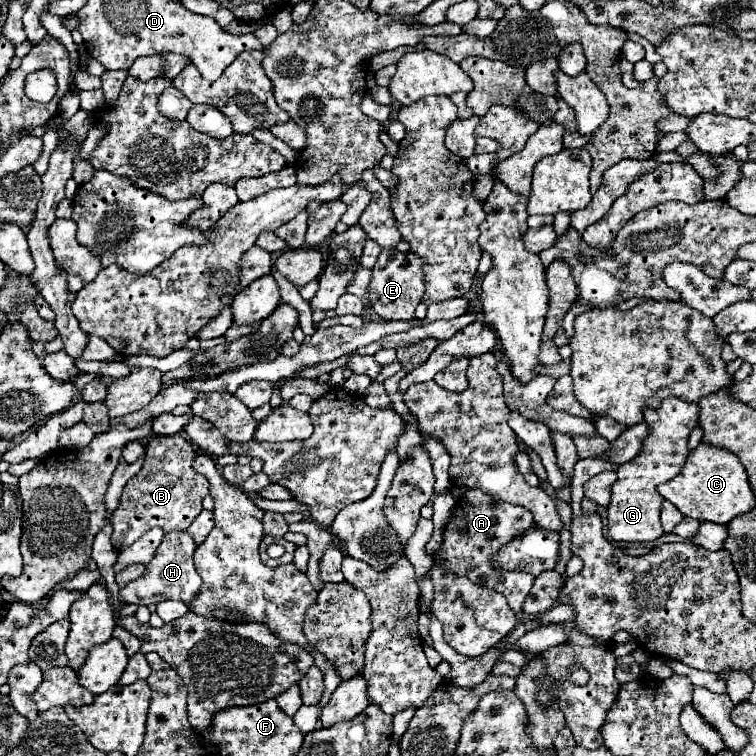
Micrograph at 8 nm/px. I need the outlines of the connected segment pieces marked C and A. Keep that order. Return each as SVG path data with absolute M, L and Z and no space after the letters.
M699 442L699 446L689 452L681 472L669 482L659 484L657 492L675 504L683 516L695 518L699 522L715 522L721 526L727 526L735 516L751 512L755 508L755 494L747 482L747 472L739 458L705 442Z
M477 488L467 490L467 494L461 500L457 500L451 520L445 526L443 544L433 554L435 564L441 568L449 568L457 576L467 576L473 584L479 584L479 586L485 586L485 588L491 588L491 590L503 594L507 598L509 606L515 612L521 612L523 602L525 602L527 594L531 592L533 576L529 576L527 572L495 570L491 566L491 556L503 544L507 544L515 536L521 536L531 526L535 526L535 524L533 524L533 516L529 514L529 510L525 510L521 506L507 504L507 502L499 502L499 500L495 502L491 496L483 494Z

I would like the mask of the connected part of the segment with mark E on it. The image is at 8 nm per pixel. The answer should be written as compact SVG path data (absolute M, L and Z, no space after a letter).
M383 250L377 264L373 266L373 276L369 282L369 302L381 320L413 320L415 308L421 302L425 290L423 286L421 260L417 260L417 256L413 256L411 252L401 254L395 250Z

